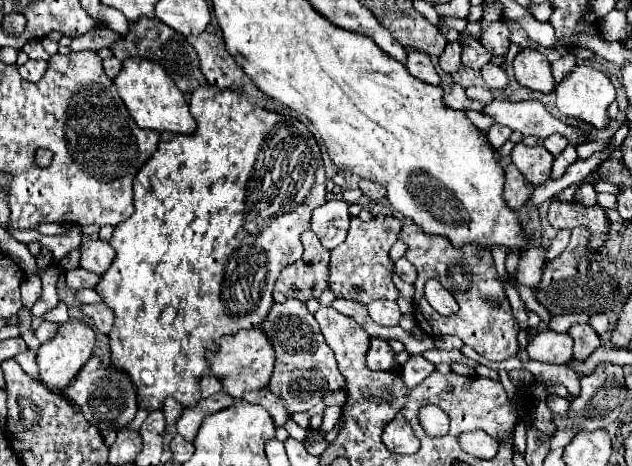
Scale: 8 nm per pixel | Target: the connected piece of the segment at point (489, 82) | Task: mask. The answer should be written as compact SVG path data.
M486 63L480 71L482 71L482 79L484 79L488 89L504 89L506 87L508 77L506 77L506 73L498 65Z

